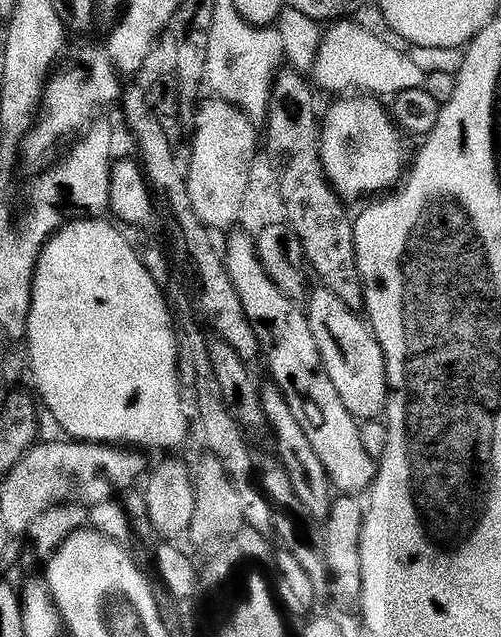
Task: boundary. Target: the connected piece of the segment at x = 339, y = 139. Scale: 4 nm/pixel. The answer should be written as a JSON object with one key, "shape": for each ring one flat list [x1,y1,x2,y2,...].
{"shape":[[337,100,333,103,319,130,321,163,329,185,345,200,368,199,392,191,407,174,406,139,392,113,386,107,384,110,377,100]]}

